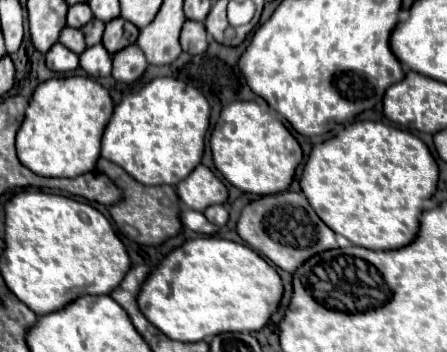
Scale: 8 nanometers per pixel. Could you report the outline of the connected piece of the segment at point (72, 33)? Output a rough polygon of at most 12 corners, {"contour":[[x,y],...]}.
{"contour":[[62,28],[58,42],[80,54],[86,48],[78,28]]}

